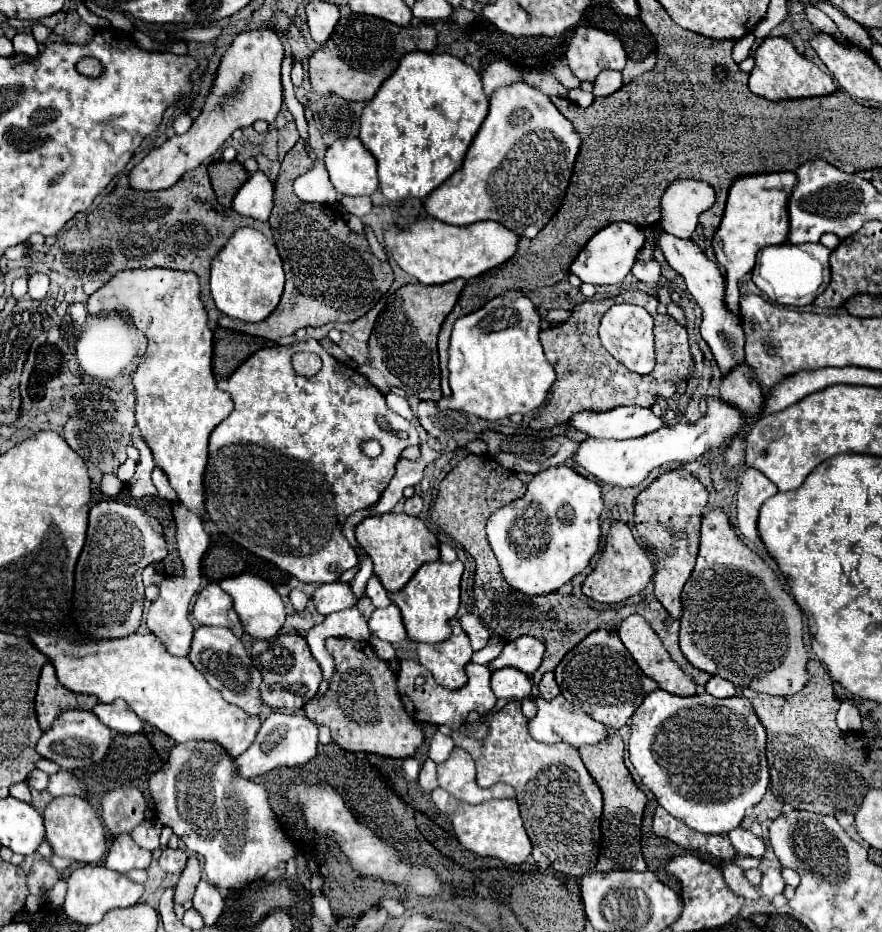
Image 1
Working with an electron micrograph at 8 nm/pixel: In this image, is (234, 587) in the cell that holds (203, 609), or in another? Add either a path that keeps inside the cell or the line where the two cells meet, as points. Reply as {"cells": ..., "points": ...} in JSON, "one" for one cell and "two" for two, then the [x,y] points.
{"cells":"two","points":[[219,583],[220,588],[232,599],[234,610],[240,619],[245,633]]}

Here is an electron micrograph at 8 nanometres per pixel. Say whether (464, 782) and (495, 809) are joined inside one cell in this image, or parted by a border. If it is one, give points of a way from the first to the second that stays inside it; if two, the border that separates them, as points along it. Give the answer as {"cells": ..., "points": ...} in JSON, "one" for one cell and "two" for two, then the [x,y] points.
{"cells":"two","points":[[438,787],[446,790],[456,800],[466,802],[466,804],[476,805],[495,799],[517,799]]}

